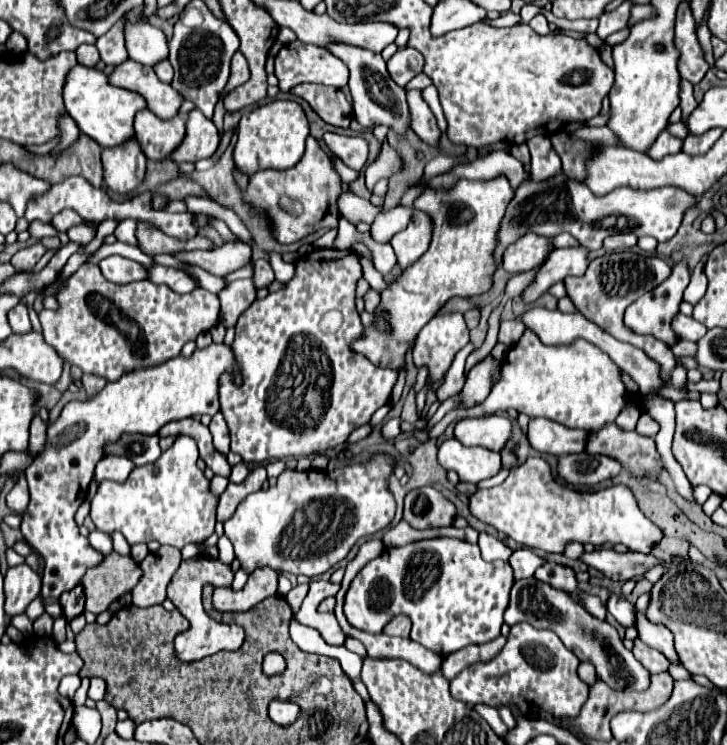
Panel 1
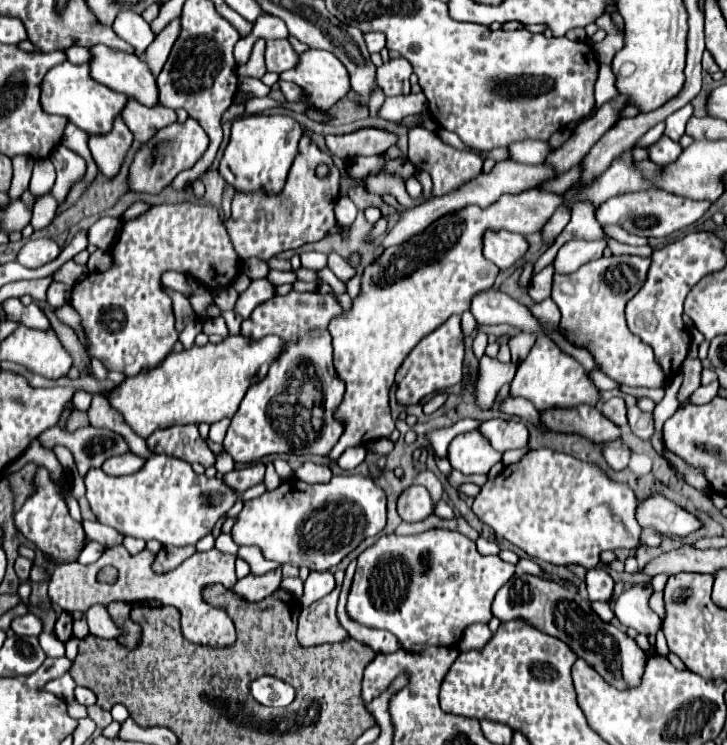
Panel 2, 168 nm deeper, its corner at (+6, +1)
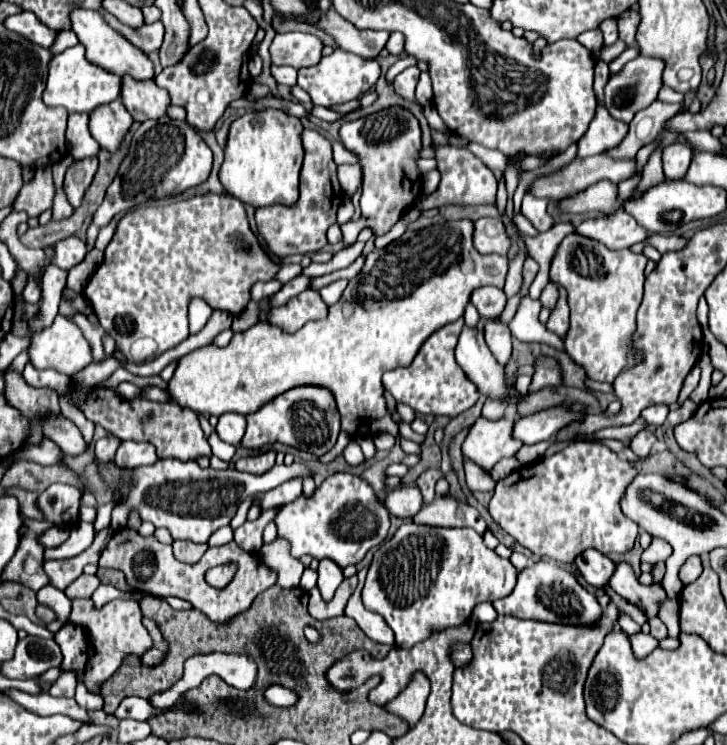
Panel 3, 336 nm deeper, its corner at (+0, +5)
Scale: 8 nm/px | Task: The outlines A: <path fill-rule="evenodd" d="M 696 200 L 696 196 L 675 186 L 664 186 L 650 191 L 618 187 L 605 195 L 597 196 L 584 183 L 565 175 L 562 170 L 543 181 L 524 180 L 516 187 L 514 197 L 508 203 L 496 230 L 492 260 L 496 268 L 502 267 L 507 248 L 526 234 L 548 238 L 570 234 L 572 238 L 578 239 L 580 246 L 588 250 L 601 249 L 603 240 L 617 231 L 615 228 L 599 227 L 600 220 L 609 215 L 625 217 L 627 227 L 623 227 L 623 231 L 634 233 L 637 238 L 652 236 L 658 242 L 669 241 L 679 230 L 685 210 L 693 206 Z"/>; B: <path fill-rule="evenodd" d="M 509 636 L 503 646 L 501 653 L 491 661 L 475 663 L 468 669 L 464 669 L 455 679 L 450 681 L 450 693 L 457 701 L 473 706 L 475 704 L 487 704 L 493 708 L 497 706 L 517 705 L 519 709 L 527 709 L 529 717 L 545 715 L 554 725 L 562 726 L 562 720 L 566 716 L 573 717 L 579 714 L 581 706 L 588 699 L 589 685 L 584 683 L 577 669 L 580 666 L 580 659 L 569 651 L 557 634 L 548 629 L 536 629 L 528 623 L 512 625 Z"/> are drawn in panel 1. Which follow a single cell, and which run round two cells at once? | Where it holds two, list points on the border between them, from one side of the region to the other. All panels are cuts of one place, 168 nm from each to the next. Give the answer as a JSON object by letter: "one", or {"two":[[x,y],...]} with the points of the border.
{"A":"one","B":"one"}

